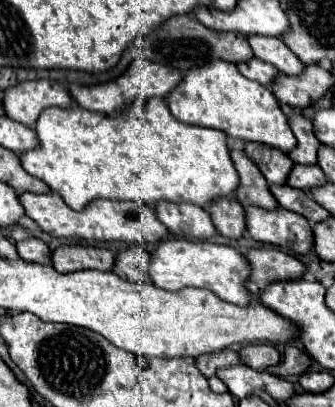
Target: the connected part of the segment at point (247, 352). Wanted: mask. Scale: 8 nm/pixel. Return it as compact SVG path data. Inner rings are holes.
M249 344L239 350L241 362L255 370L271 368L279 362L279 352L273 344Z

